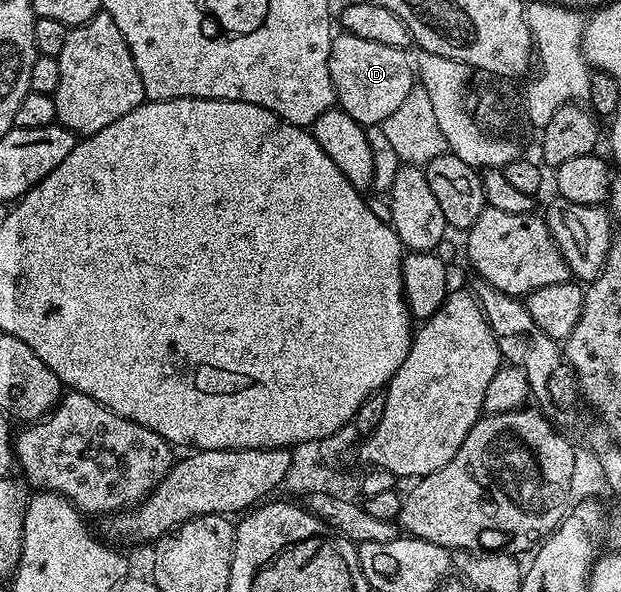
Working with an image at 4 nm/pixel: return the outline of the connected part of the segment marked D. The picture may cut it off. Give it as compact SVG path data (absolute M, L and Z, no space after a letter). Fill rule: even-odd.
M338 33L331 44L331 56L329 57L336 105L363 127L382 125L391 116L391 112L402 104L415 85L415 66L405 53L404 49L396 46L375 44L375 40L363 40L363 36Z

